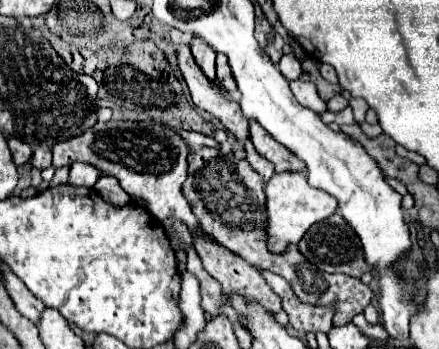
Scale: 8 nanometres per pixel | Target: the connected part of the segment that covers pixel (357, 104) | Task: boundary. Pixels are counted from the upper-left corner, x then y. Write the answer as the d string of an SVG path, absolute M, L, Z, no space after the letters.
M350 99L350 107L354 111L356 123L364 123L364 115L368 111L368 103L364 99Z

